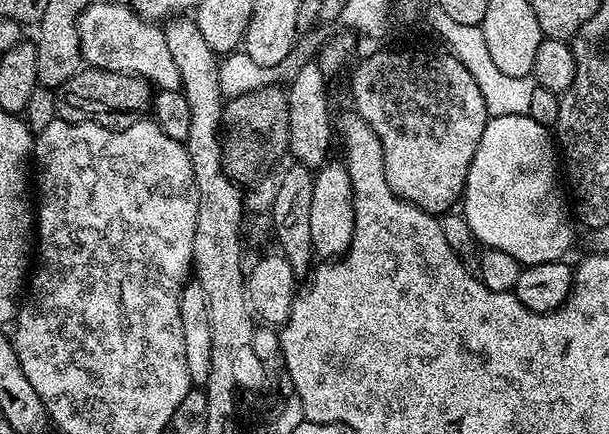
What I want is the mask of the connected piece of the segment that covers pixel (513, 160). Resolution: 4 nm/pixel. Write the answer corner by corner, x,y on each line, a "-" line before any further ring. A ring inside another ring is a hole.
527,114
489,118
482,133
482,141
474,153
462,196
464,220
470,225
481,248
510,253
510,257
529,267
539,263
555,263
565,258
564,254
572,247
574,215
570,210
570,203
564,200
563,189
560,188
562,171
561,168
560,171
556,168
556,155
558,159
553,132
538,125
538,121

